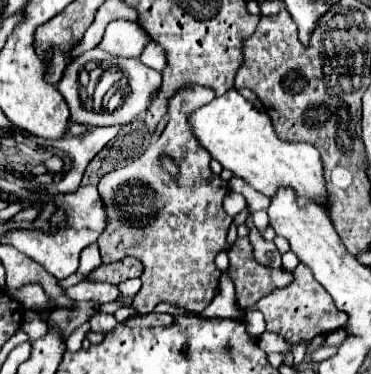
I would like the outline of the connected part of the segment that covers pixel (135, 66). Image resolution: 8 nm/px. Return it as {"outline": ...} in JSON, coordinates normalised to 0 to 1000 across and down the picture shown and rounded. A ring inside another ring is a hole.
{"outline":[[[251,131],[251,136],[235,136],[213,152],[202,152],[186,174],[181,174],[181,190],[170,195],[170,211],[159,217],[159,249],[175,259],[181,281],[186,281],[186,297],[191,297],[191,324],[197,329],[224,329],[224,334],[251,334],[251,340],[299,340],[299,334],[342,334],[364,318],[380,318],[391,307],[391,297],[402,291],[402,270],[407,259],[434,238],[434,222],[439,222],[439,201],[418,184],[402,184],[396,174],[385,174],[375,158],[321,158],[310,147],[294,147],[272,131]],[[240,163],[278,163],[278,168],[310,168],[332,184],[332,195],[348,206],[348,227],[353,227],[353,249],[337,254],[337,270],[332,281],[315,286],[305,302],[256,302],[256,297],[240,297],[240,291],[224,291],[218,281],[218,259],[213,259],[213,233],[197,233],[197,227],[213,227],[208,222],[208,206],[213,206],[213,190],[218,190],[218,174],[235,174]]]}

